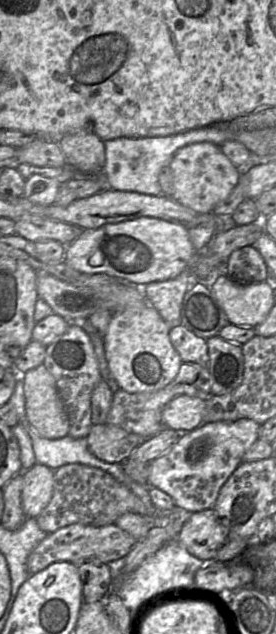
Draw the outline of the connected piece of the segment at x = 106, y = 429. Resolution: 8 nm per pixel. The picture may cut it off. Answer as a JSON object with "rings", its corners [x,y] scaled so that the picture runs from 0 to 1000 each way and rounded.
{"rings":[[[337,669],[312,689],[326,713],[391,730],[442,730],[533,691],[402,669]]]}

